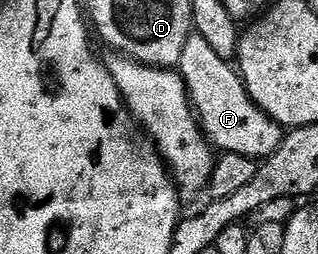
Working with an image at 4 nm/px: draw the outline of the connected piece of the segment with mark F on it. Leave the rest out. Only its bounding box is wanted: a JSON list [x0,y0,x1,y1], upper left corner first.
[176,33,285,161]

